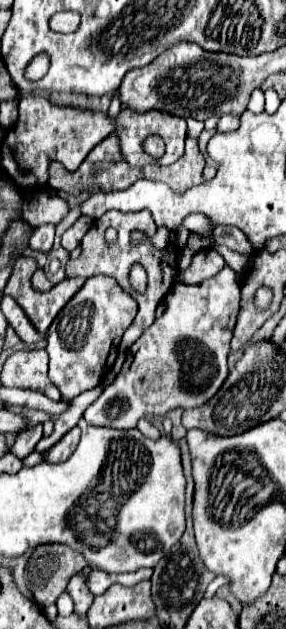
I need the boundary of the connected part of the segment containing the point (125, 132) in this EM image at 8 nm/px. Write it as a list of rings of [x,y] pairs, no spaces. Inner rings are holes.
[[[122,109],[120,115],[116,117],[116,131],[114,135],[120,139],[120,153],[124,155],[126,163],[130,163],[133,167],[143,167],[147,164],[156,163],[156,159],[148,153],[142,151],[142,141],[148,135],[160,135],[166,143],[166,153],[162,155],[157,163],[168,166],[176,162],[180,155],[184,153],[184,139],[186,139],[186,121],[182,117],[164,113],[164,111],[146,111],[146,113],[134,113],[132,109]]]

